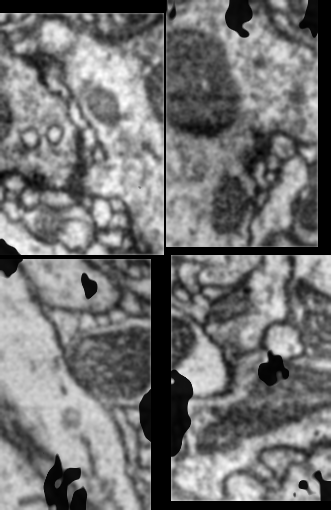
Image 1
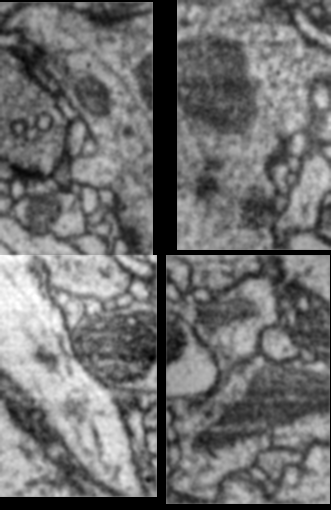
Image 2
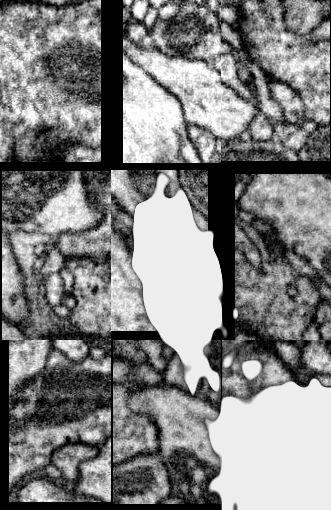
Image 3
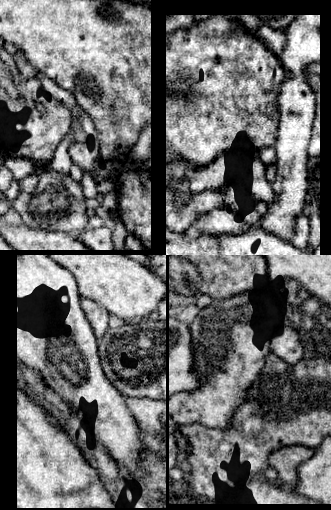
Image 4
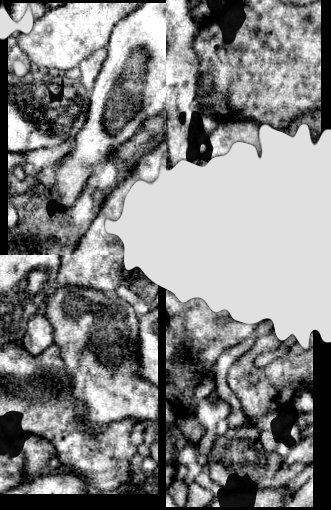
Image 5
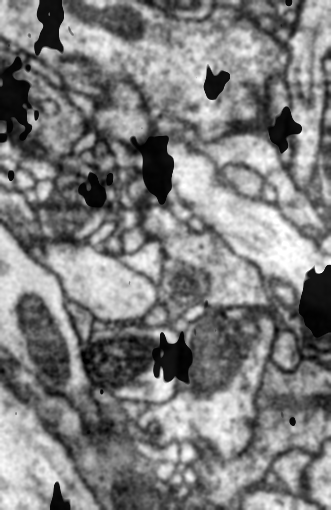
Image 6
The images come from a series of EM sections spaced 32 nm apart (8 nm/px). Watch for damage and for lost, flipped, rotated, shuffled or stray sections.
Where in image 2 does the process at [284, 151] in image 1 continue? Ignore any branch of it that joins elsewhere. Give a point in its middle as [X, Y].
[297, 146]

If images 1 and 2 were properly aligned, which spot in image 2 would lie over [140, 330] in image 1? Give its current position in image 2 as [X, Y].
[146, 314]

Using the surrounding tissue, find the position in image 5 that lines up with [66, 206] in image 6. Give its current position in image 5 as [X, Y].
[246, 458]

